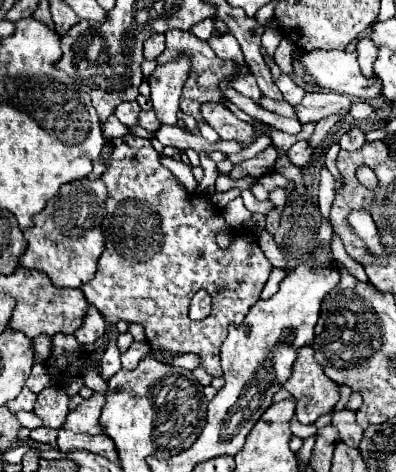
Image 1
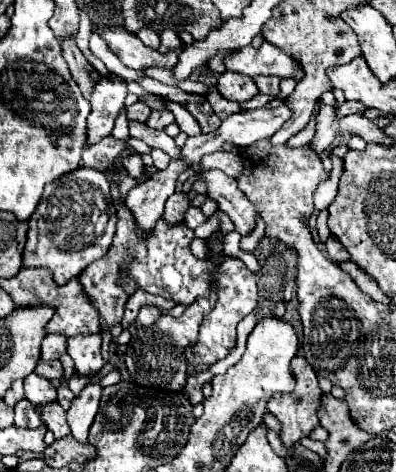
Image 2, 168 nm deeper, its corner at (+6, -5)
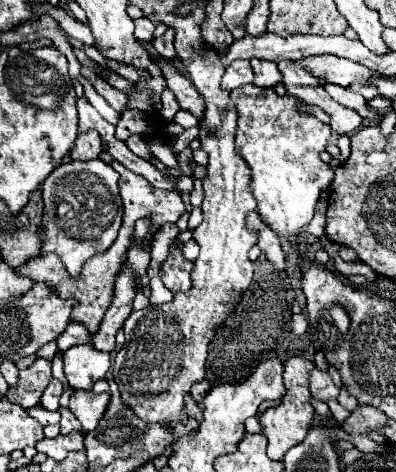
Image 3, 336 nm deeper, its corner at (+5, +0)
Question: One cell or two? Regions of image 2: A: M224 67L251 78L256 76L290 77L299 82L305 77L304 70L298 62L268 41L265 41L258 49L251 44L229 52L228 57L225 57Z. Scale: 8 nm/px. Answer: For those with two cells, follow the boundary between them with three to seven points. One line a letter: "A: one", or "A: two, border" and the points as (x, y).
A: one

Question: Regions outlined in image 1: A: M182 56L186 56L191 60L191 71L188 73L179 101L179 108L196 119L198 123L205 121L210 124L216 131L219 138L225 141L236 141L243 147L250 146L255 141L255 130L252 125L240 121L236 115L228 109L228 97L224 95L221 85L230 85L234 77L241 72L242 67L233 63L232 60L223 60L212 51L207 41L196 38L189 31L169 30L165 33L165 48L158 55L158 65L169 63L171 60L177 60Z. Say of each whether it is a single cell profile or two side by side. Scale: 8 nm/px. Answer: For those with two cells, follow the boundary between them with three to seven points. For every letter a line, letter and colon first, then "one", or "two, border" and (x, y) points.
A: two, border (226, 107), (221, 103), (206, 102), (199, 109), (204, 120)

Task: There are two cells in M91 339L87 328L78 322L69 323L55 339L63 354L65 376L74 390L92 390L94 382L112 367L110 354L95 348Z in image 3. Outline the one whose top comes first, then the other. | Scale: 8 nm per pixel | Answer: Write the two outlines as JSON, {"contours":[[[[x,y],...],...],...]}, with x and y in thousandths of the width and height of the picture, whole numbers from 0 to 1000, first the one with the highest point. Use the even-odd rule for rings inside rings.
{"contours":[[[[179,682],[159,697],[149,714],[141,714],[139,725],[144,727],[144,737],[159,748],[164,742],[172,742],[172,737],[179,737],[179,733],[210,729],[230,718],[232,710],[227,710],[210,686]]],[[[232,720],[179,733],[157,750],[162,790],[187,826],[232,826],[237,809],[283,778],[278,750],[240,737]]]]}

